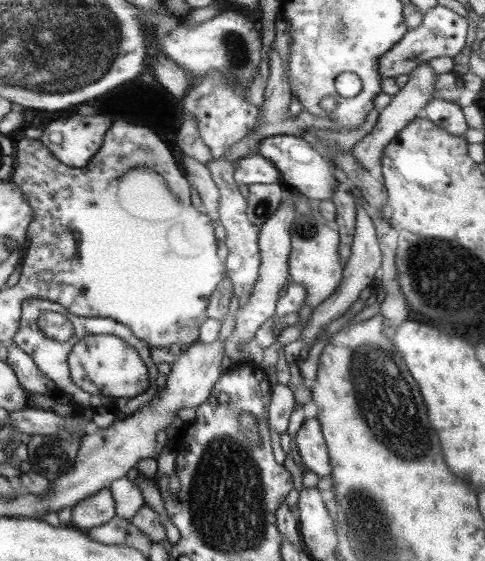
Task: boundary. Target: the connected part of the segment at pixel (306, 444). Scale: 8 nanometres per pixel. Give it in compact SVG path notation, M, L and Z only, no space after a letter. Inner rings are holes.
M306 418L296 435L296 445L304 465L319 478L331 475L329 453L321 424L317 418Z

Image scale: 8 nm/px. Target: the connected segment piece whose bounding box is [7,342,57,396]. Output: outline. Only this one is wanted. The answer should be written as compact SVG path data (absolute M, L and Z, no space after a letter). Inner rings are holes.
M7 344L7 363L14 369L19 383L28 392L41 395L56 395L52 381L38 369L33 358L18 348L17 344Z

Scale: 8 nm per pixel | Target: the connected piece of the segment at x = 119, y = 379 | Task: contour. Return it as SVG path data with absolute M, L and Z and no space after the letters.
M112 334L84 336L68 354L70 378L82 390L93 395L134 398L148 390L148 367L134 347Z

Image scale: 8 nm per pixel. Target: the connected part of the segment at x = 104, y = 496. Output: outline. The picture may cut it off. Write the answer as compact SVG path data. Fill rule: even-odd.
M102 489L72 508L72 522L85 532L95 526L106 524L115 514L115 501L110 489Z

